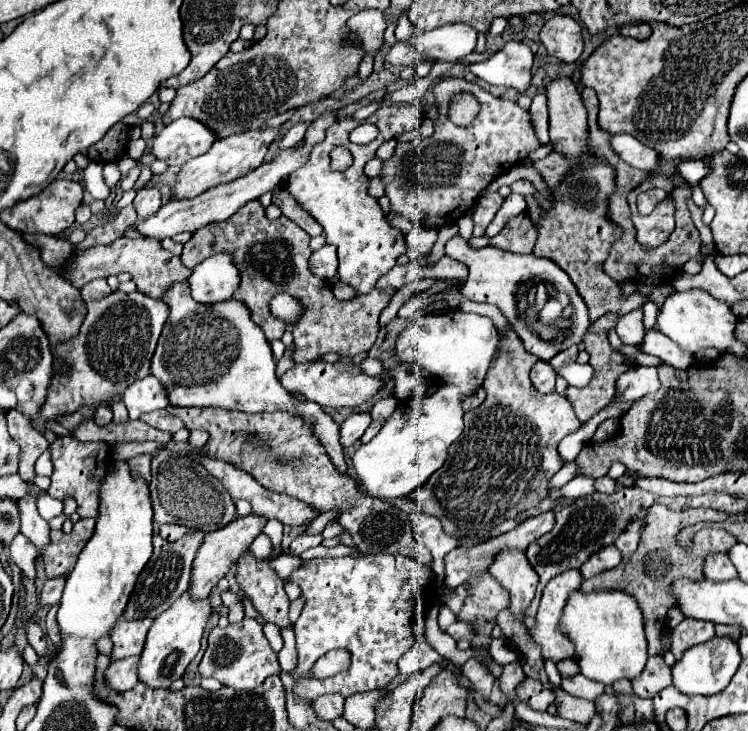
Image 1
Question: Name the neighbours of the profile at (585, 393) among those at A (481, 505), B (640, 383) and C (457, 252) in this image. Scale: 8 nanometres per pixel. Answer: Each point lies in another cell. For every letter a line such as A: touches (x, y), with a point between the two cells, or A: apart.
A: touches (572, 408)
B: touches (617, 380)
C: touches (585, 332)

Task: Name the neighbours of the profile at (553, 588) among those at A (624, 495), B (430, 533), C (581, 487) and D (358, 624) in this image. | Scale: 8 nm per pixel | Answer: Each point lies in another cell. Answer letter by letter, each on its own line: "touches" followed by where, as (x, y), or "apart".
A: touches (548, 583)
B: apart
C: apart
D: apart

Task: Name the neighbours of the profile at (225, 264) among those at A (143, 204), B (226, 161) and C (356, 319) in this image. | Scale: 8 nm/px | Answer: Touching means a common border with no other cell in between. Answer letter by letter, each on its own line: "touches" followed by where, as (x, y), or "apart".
A: apart
B: apart
C: touches (233, 263)

